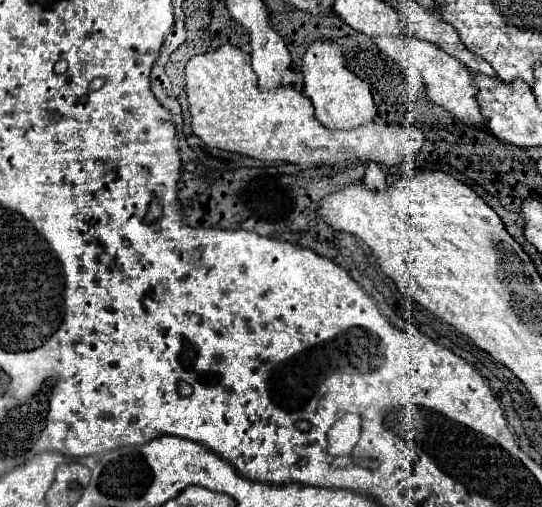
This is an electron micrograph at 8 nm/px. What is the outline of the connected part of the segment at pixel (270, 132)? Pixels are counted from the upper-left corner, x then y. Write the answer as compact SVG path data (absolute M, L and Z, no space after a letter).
M220 45L212 53L200 53L194 55L186 63L186 99L190 103L192 113L192 131L198 135L208 147L242 153L248 157L264 159L264 161L286 161L286 163L298 163L302 167L316 167L316 165L334 165L342 161L376 161L384 163L388 167L404 161L406 157L420 151L424 143L424 135L416 127L404 127L404 125L388 125L388 123L376 123L370 121L362 127L354 127L348 131L332 131L324 125L320 125L314 117L314 107L310 99L296 91L294 87L278 85L270 91L260 91L256 73L250 65L250 55L240 51L234 45Z

